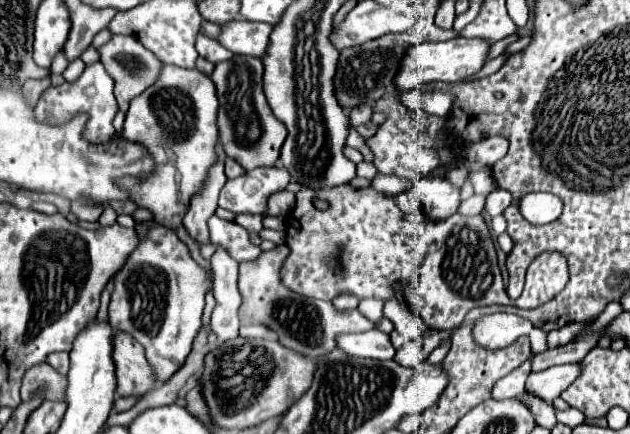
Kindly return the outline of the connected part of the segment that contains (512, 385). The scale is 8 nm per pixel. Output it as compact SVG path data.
M527 360L527 364L521 364L517 368L517 372L511 372L501 382L497 382L493 386L493 398L503 400L503 398L515 398L515 396L523 394L523 384L525 384L529 372L531 372L531 360Z

